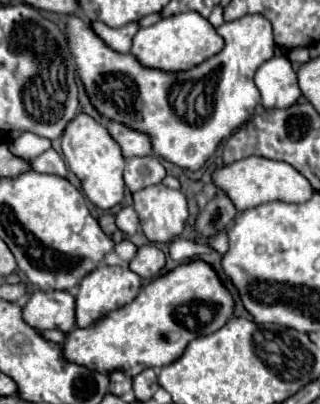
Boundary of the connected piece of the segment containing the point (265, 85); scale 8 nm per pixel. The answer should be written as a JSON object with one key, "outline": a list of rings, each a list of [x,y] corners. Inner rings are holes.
{"outline":[[[273,57],[255,73],[255,85],[265,109],[285,109],[301,97],[297,73],[287,57]]]}

